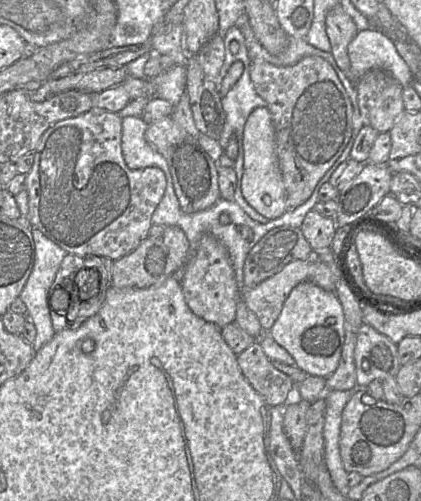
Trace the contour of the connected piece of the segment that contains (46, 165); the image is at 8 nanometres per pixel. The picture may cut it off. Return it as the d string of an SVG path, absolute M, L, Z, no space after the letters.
M91 109L77 117L58 121L49 127L41 136L33 152L34 162L31 170L26 174L25 178L29 207L27 220L30 225L33 226L33 228L39 229L46 237L55 242L67 253L79 256L96 255L100 257L109 257L114 261L136 249L139 244L149 236L149 231L152 226L152 214L162 199L166 189L166 177L164 172L158 167L130 169L125 163L121 145L122 118L115 112Z

